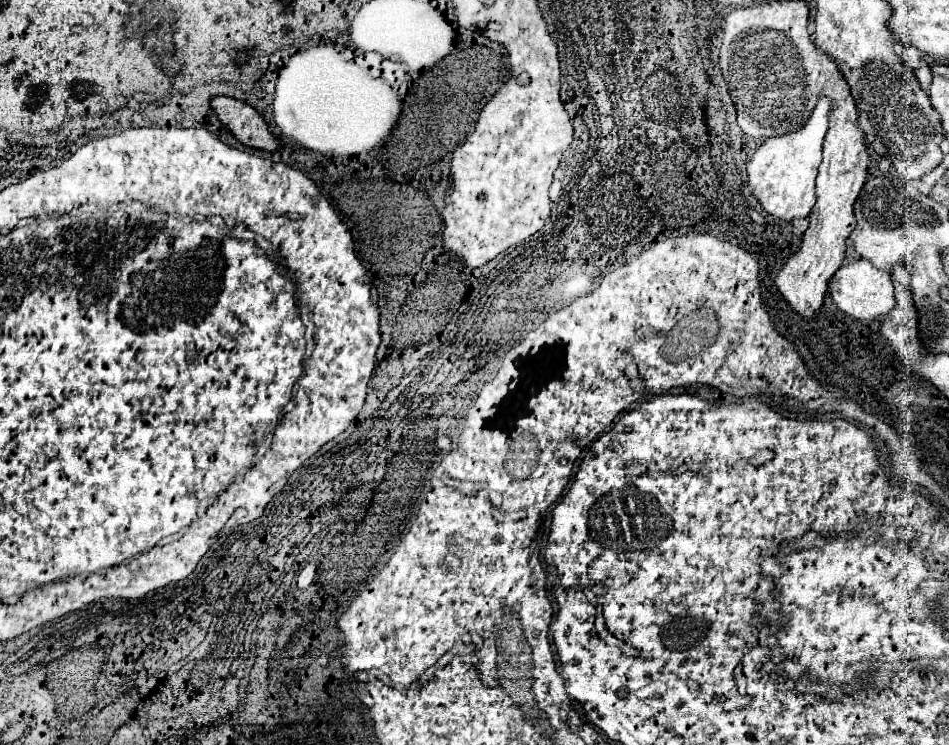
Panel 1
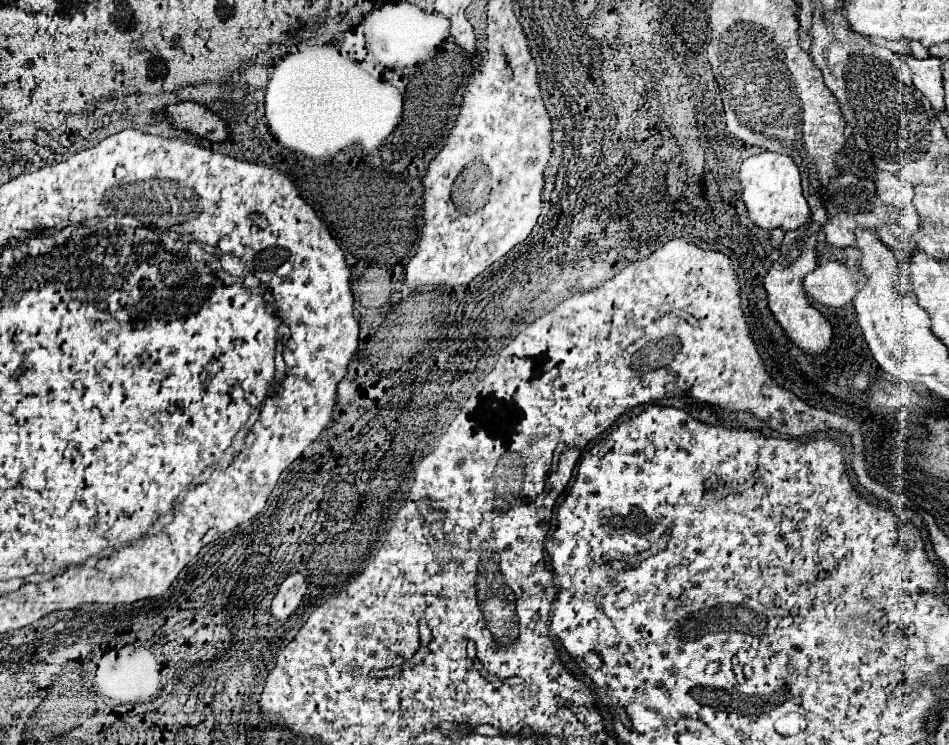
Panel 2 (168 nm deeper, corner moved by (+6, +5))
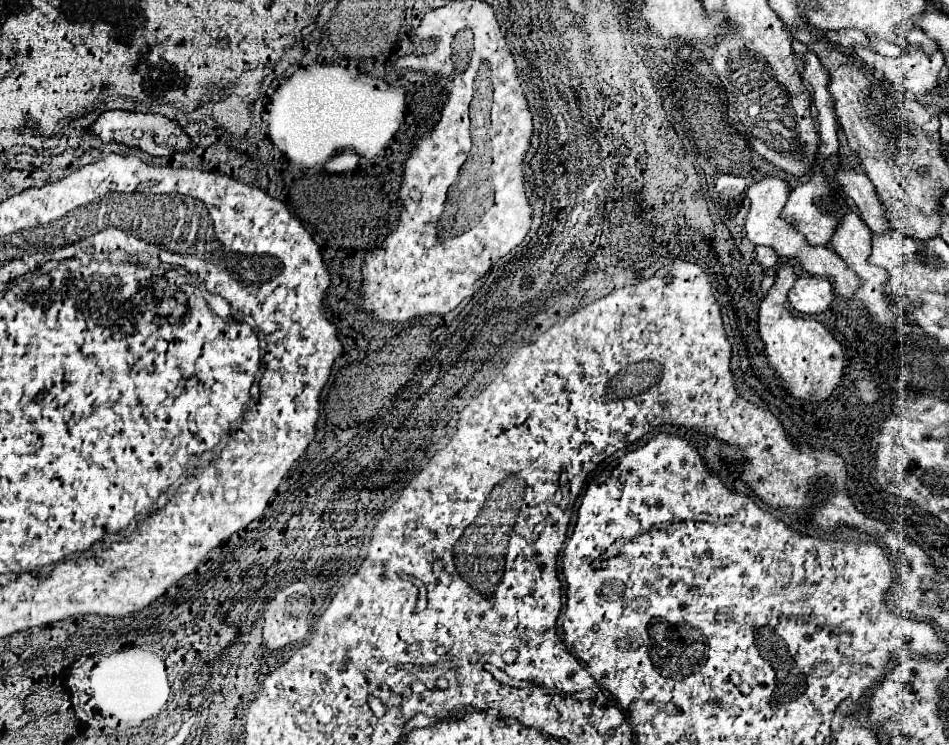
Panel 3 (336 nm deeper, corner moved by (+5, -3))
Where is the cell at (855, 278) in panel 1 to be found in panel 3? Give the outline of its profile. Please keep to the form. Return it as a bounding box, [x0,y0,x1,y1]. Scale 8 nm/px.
[787,275,833,315]

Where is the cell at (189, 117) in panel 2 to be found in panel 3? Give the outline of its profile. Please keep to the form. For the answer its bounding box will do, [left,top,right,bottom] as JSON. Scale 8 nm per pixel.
[87,111,189,157]

